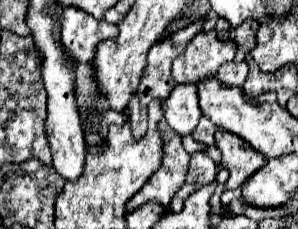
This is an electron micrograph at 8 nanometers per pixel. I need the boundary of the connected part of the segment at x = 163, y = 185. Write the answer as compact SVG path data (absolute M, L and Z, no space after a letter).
M164 119L158 127L164 141L162 167L156 173L152 173L152 179L148 179L148 183L128 201L128 211L138 209L152 199L162 205L168 205L174 193L184 185L190 155L184 151L180 135L176 135Z

